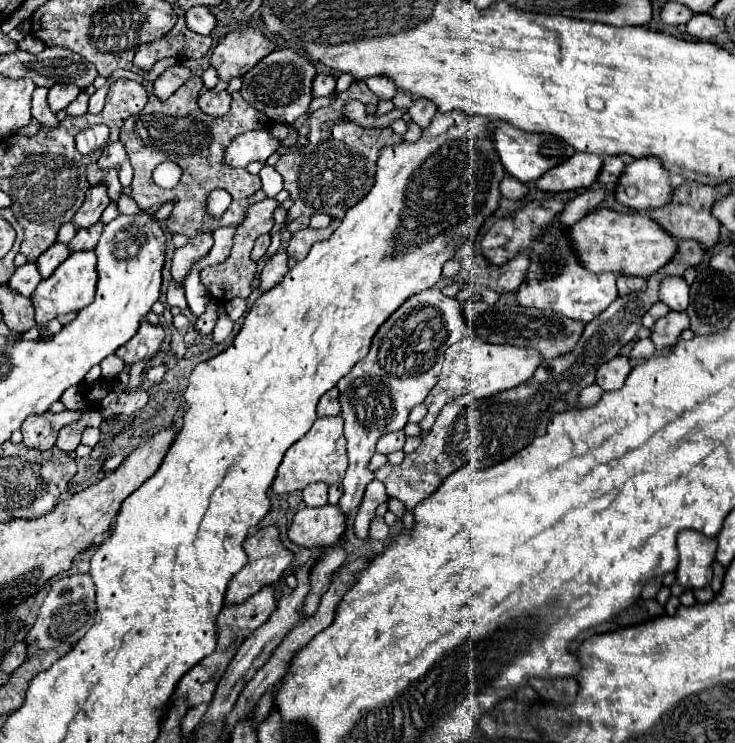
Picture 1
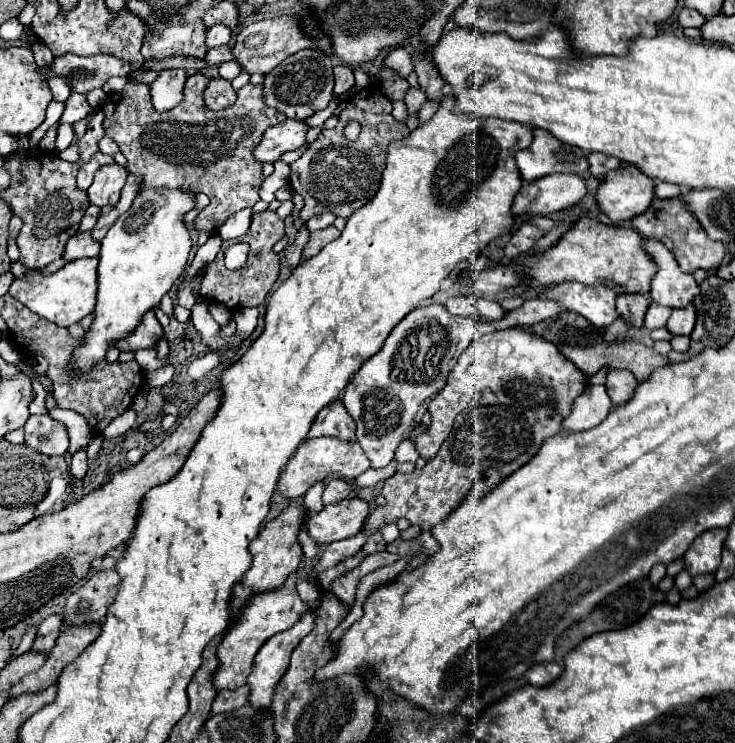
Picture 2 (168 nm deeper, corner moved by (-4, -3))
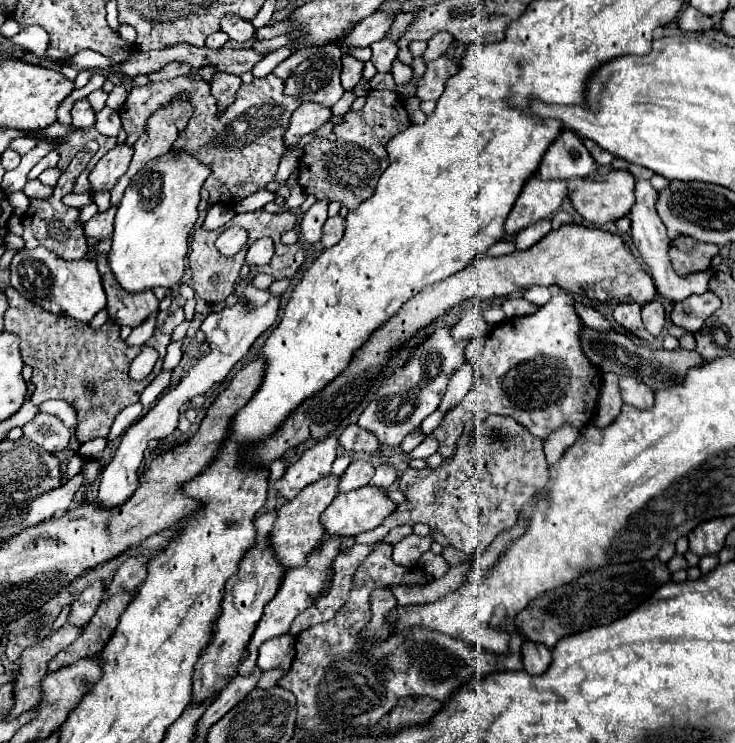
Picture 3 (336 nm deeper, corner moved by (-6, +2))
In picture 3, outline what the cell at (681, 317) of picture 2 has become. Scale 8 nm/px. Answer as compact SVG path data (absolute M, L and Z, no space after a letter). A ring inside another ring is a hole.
M705 292L701 296L689 296L673 306L669 318L675 326L681 326L689 332L697 332L707 316L719 308L719 298L713 292Z

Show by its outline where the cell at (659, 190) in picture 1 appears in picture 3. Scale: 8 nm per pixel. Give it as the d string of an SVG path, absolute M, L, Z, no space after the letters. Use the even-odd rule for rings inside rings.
M609 170L605 174L597 174L595 178L573 178L571 182L571 202L575 210L589 222L601 226L605 222L615 222L629 214L635 204L635 178L629 170Z

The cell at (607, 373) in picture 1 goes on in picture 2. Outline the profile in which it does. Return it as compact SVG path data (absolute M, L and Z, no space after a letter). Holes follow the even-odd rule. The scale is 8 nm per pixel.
M609 371L607 375L607 395L611 397L613 405L621 405L621 403L627 403L633 393L635 393L635 387L637 387L637 379L633 377L633 373L629 371Z

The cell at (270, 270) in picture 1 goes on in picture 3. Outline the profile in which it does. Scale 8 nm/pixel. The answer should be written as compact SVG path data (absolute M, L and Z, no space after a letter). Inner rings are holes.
M315 202L301 220L301 238L307 244L315 244L321 238L321 228L327 220L327 204L329 202Z

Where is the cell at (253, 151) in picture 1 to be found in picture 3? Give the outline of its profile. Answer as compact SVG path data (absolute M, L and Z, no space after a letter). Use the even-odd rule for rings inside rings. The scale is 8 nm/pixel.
M301 104L293 116L291 122L283 134L283 142L285 146L293 146L299 142L301 136L313 132L315 128L319 128L323 122L327 122L331 118L331 110L323 108L321 104Z

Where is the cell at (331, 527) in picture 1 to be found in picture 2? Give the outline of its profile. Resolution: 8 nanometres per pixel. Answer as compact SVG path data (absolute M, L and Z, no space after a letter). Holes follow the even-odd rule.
M359 497L345 499L335 505L325 505L319 513L309 517L307 533L319 545L329 545L333 541L357 535L367 515L369 515L369 505L363 499Z

